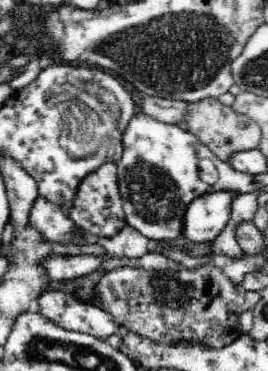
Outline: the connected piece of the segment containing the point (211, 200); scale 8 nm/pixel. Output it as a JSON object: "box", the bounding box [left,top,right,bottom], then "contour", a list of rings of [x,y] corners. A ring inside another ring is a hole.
{"box":[185,190,239,242],"contour":[[[222,190],[191,201],[185,212],[185,239],[189,242],[213,242],[225,229],[239,192]]]}

